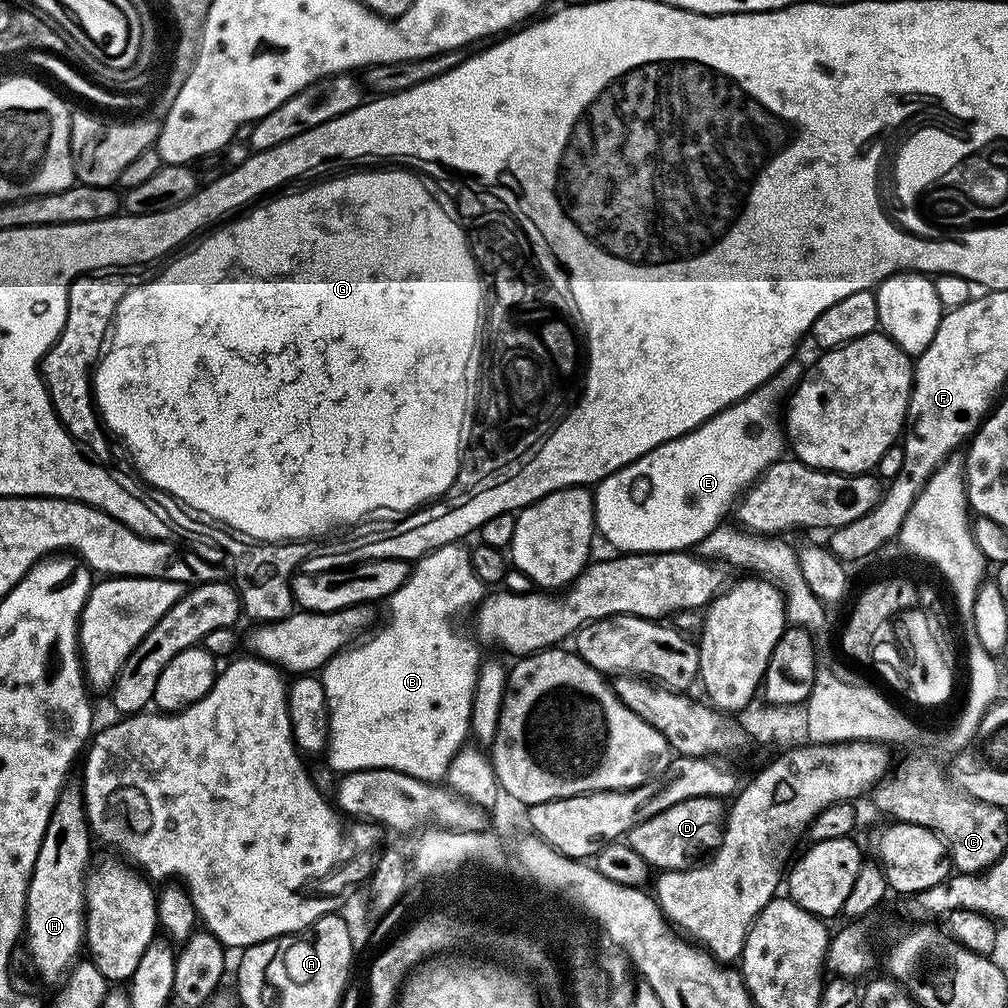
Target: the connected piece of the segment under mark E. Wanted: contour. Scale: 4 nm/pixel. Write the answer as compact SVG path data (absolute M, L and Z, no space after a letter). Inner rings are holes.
M789 362L769 383L749 394L745 400L734 402L714 418L702 422L702 426L650 450L650 454L630 462L622 470L601 480L594 488L597 533L601 537L604 535L620 554L695 549L700 540L725 523L724 515L733 511L736 501L744 495L747 488L770 465L781 459L780 447L785 447L786 440L781 425L780 428L776 425L772 403L776 396L785 395L784 384L795 385L801 375L802 368L796 362Z

